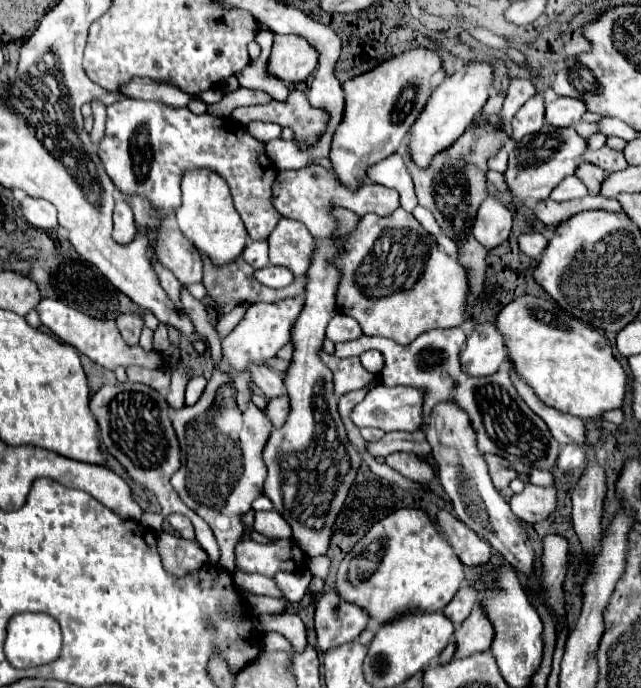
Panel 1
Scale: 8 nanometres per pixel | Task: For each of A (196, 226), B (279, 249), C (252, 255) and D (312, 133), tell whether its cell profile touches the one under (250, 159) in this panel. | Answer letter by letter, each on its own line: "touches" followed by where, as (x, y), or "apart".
A: touches (229, 190)
B: touches (273, 229)
C: touches (258, 240)
D: touches (236, 122)

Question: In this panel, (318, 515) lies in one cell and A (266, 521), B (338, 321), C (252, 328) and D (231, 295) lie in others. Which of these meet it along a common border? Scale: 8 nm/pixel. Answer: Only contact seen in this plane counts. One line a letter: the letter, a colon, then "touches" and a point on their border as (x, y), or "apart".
A: touches (285, 520)
B: touches (328, 322)
C: touches (297, 317)
D: touches (306, 284)

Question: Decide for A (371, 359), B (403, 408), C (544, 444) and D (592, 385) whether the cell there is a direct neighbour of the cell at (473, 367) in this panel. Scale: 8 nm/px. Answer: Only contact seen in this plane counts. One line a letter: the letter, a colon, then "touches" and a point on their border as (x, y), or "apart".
A: apart
B: apart
C: touches (475, 375)
D: touches (503, 339)

